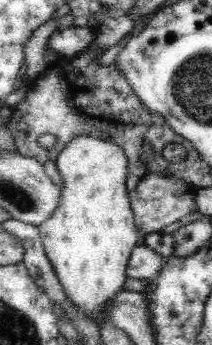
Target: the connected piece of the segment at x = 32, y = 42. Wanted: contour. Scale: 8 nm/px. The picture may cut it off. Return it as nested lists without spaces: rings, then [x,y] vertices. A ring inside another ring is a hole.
[[[51,18],[39,29],[36,29],[28,39],[28,44],[24,48],[24,61],[27,65],[27,74],[30,82],[48,68],[49,65],[44,58],[44,54],[47,52],[48,39],[58,30],[59,18]]]

